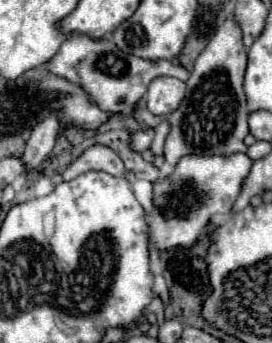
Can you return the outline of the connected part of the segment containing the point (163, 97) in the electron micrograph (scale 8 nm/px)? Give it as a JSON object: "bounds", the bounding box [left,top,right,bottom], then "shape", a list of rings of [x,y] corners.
{"bounds":[148,77,184,117],"shape":[[[158,77],[148,85],[148,109],[154,115],[166,117],[184,99],[184,81],[174,77]]]}

